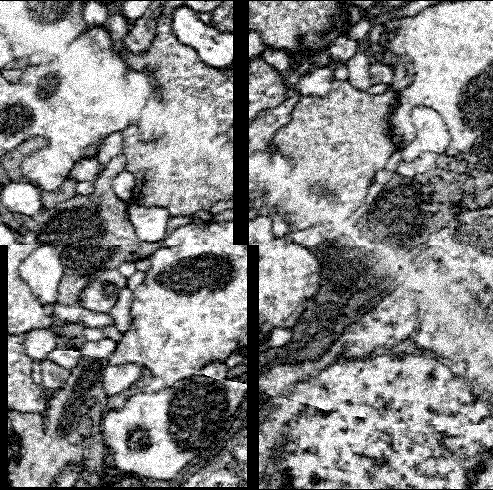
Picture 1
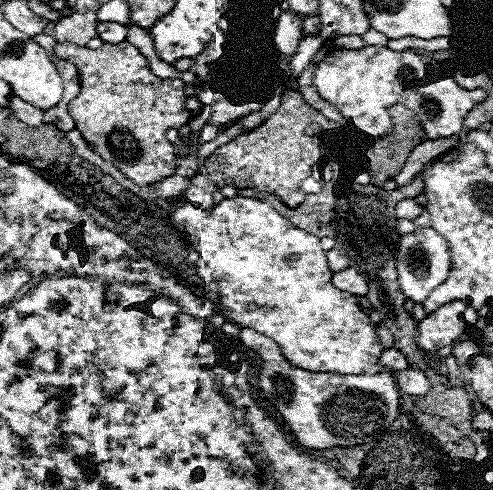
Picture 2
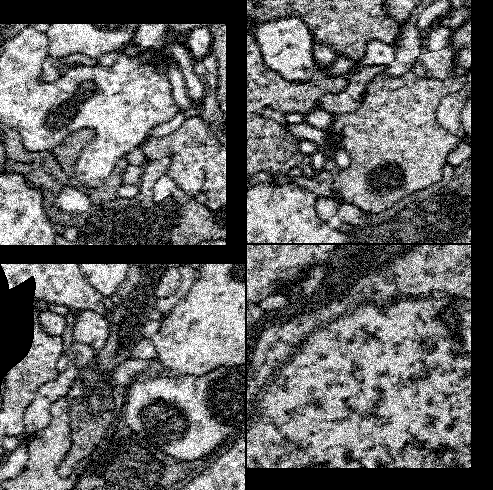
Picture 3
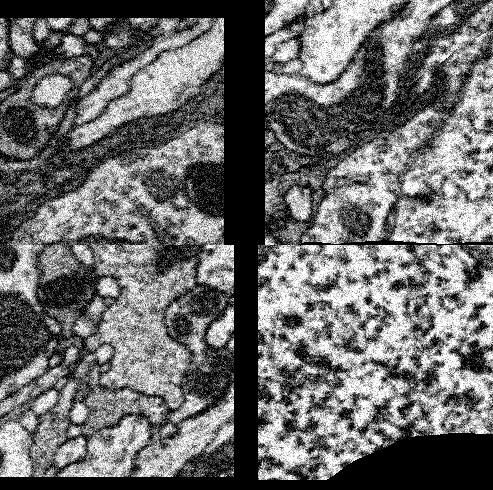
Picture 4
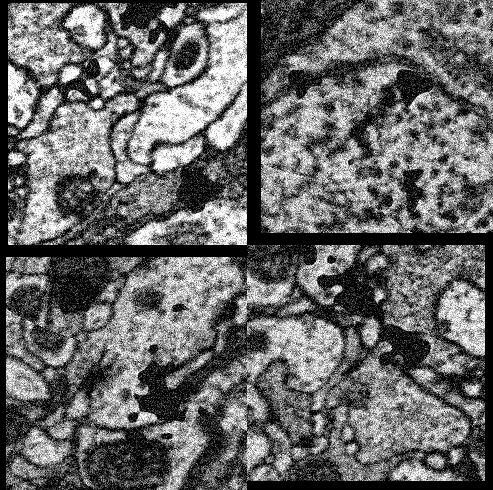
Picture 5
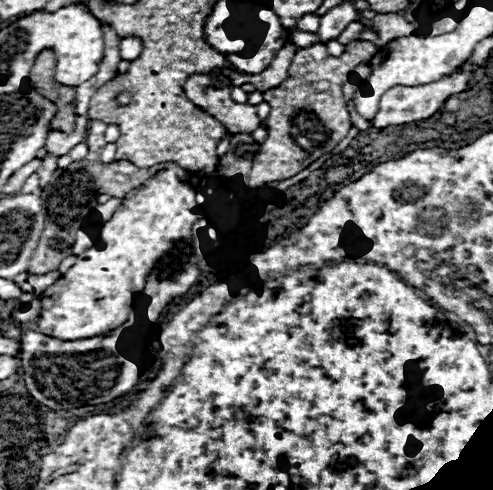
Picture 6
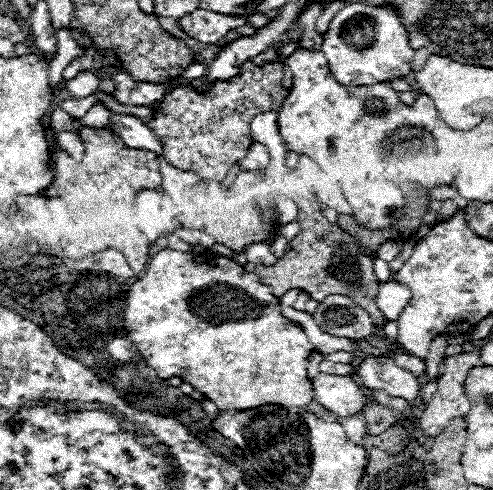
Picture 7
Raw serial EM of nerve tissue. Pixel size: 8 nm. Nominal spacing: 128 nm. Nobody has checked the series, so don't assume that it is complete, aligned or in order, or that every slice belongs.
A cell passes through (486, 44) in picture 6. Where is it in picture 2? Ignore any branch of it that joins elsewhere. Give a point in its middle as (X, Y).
(30, 115)

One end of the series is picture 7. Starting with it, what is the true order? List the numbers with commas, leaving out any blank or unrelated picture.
7, 1, 3, 2, 5, 6, 4

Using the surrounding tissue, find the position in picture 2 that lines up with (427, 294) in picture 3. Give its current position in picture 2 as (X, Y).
(77, 286)

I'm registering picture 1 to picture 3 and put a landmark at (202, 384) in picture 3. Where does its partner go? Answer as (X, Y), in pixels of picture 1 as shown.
(174, 395)

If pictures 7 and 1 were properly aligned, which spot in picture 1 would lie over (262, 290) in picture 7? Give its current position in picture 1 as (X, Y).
(177, 260)

